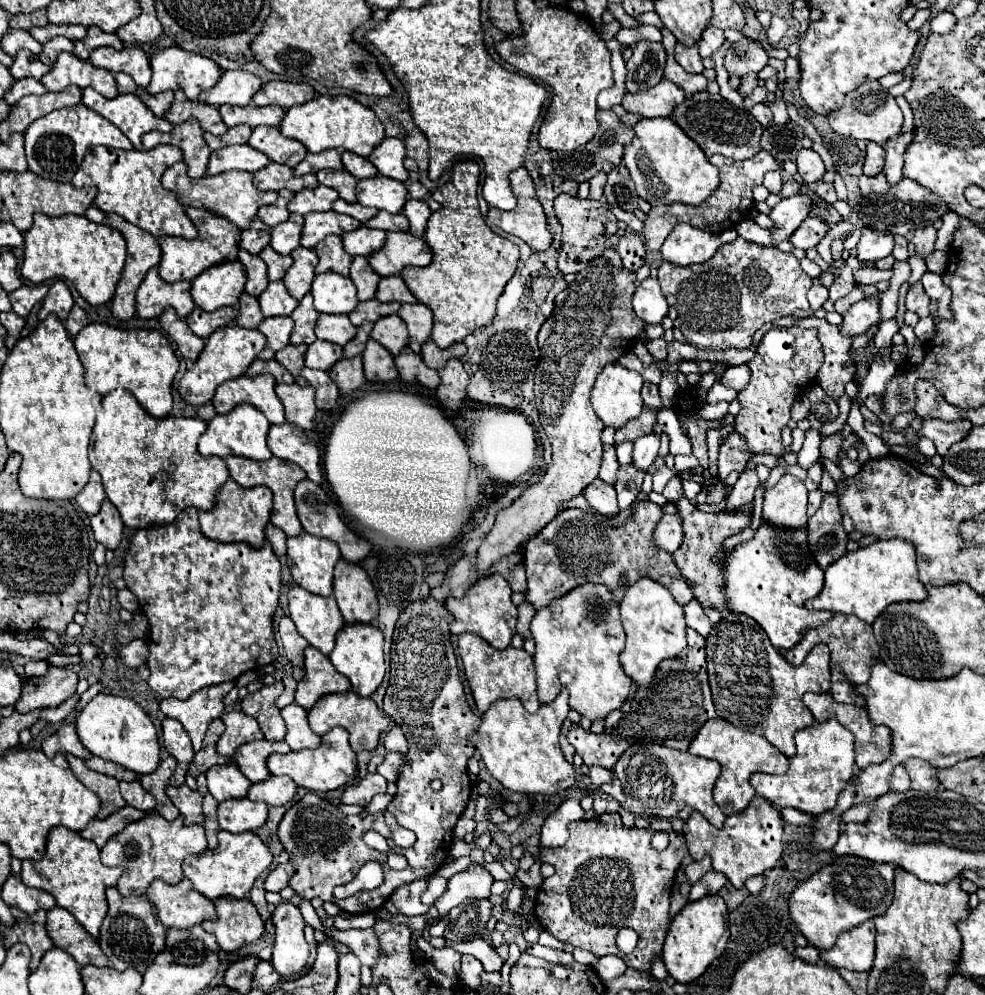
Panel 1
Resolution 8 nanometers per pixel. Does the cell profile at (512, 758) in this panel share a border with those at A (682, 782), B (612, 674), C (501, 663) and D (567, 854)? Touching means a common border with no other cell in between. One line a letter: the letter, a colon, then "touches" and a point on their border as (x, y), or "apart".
A: apart
B: touches (568, 698)
C: touches (516, 698)
D: apart

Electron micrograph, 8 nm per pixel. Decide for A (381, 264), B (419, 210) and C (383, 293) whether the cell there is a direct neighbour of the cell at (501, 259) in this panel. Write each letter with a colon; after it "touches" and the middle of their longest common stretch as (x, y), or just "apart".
A: touches (421, 266)
B: touches (426, 224)
C: touches (409, 288)

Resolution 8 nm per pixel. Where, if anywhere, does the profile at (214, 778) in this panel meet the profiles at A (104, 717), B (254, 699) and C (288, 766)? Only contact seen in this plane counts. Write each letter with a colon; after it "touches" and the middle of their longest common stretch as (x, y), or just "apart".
A: apart
B: apart
C: apart

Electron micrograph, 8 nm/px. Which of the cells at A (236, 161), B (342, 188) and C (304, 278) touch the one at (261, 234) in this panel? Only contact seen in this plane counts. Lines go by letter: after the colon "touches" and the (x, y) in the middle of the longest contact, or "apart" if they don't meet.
A: apart
B: apart
C: apart

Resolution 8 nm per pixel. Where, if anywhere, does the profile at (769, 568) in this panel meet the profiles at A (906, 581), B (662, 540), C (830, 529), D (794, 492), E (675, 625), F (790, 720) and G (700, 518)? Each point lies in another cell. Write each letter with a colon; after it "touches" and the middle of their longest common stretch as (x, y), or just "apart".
A: touches (815, 596)
B: apart
C: touches (812, 550)
D: touches (782, 525)
E: apart
F: touches (758, 624)
G: touches (721, 587)

